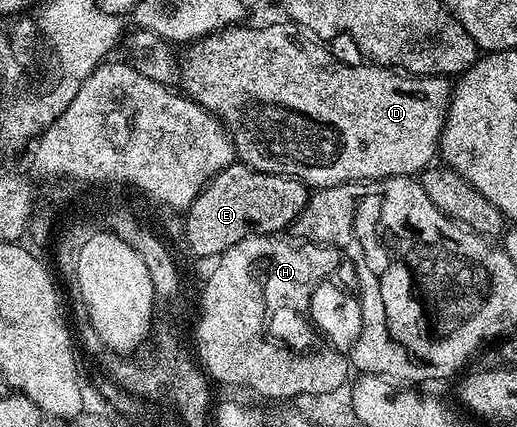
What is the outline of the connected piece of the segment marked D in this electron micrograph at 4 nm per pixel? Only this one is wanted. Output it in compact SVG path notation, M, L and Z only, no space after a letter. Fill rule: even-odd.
M283 19L280 25L263 25L260 29L250 29L247 23L240 23L226 29L218 29L216 33L210 33L199 41L190 42L188 49L191 50L181 57L177 81L179 85L183 84L181 89L186 96L222 121L223 128L230 133L232 141L235 142L236 158L251 169L262 173L276 173L282 177L295 177L312 190L347 185L350 181L379 181L383 177L406 177L422 173L436 160L439 153L439 136L443 134L447 109L451 105L452 82L445 77L405 73L394 67L374 63L346 65L345 62L338 61L323 45L326 44L301 31L298 25L287 19Z

